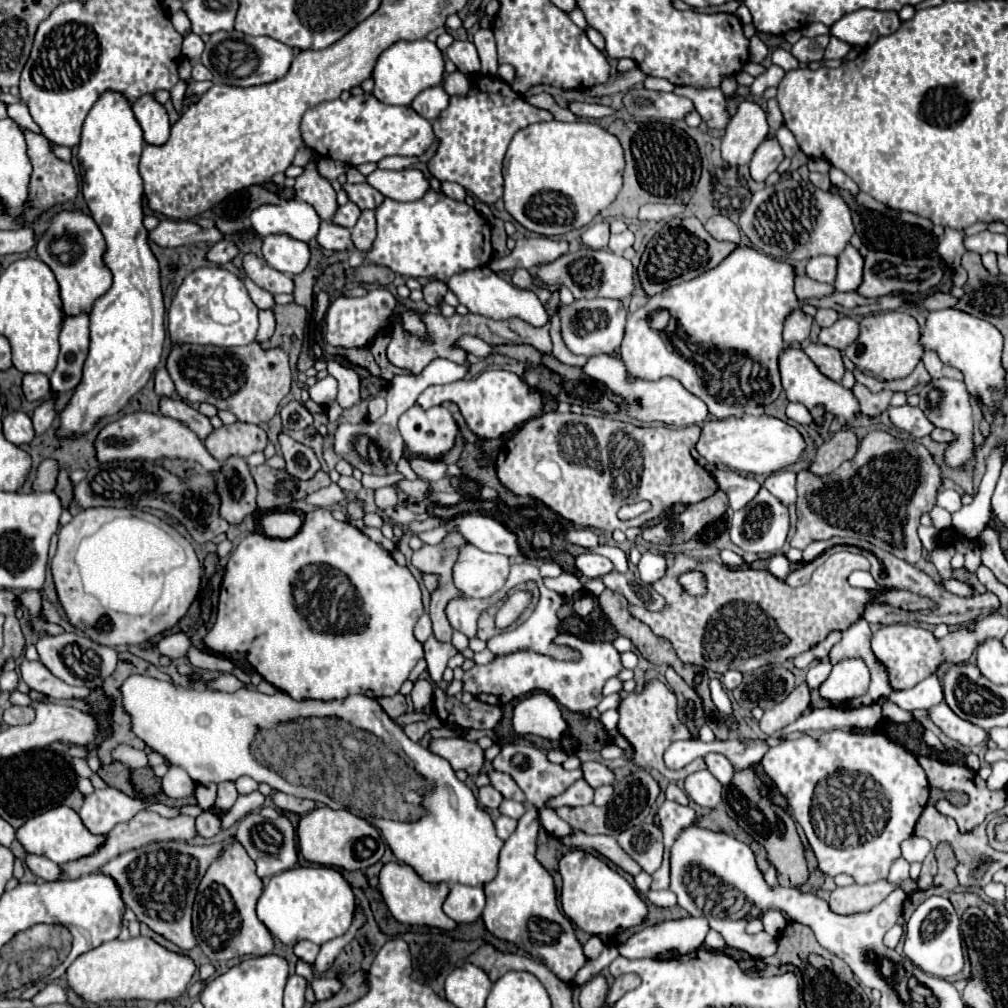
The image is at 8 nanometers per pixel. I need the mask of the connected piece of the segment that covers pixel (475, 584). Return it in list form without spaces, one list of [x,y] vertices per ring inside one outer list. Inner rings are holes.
[[[471,544],[459,546],[457,564],[453,570],[455,586],[461,594],[471,598],[489,598],[503,588],[509,574],[509,558],[503,554],[489,554]]]

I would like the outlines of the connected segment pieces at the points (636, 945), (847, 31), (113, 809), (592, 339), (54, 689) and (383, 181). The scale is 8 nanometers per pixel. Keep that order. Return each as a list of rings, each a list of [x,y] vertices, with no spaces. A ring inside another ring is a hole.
[[[681,918],[645,926],[619,946],[619,956],[627,960],[657,958],[661,952],[673,948],[679,954],[689,954],[705,942],[709,930],[705,918]]]
[[[855,10],[837,20],[829,30],[831,36],[851,44],[851,46],[871,46],[881,36],[895,32],[901,26],[897,12],[881,10]]]
[[[103,788],[93,790],[89,794],[79,810],[79,816],[83,824],[93,834],[107,834],[115,828],[119,822],[129,822],[139,810],[157,812],[165,818],[177,818],[177,816],[199,816],[203,810],[197,806],[183,806],[183,808],[171,808],[161,802],[149,802],[149,800],[137,800],[131,798],[115,788]]]
[[[593,298],[593,300],[575,300],[571,306],[561,306],[561,336],[565,346],[573,354],[611,354],[619,350],[623,340],[627,312],[619,300],[609,298]]]
[[[23,660],[21,666],[21,680],[37,692],[47,694],[53,700],[83,700],[89,690],[87,688],[75,688],[75,686],[67,686],[65,682],[61,682],[59,678],[55,678],[41,662],[31,662],[31,660]]]
[[[377,168],[367,176],[367,184],[371,184],[375,190],[379,190],[383,196],[399,202],[413,202],[419,200],[427,188],[429,182],[419,170],[381,170]]]

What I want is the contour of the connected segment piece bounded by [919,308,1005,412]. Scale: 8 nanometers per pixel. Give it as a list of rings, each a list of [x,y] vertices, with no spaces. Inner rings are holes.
[[[957,308],[933,310],[925,320],[919,344],[923,346],[923,350],[935,350],[941,362],[959,368],[965,376],[969,394],[971,396],[979,394],[981,400],[991,408],[991,412],[997,408],[999,400],[1005,398],[1005,382],[1003,382],[1003,368],[1001,368],[1003,336],[991,322],[975,318]],[[995,386],[1001,386],[1001,390],[993,392]]]

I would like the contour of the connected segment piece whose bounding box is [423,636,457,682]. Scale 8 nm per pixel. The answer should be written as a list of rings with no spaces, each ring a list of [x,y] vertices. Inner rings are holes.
[[[431,636],[431,638],[423,644],[423,650],[425,650],[427,672],[429,672],[431,680],[433,680],[433,682],[441,682],[443,670],[447,668],[447,660],[457,654],[457,648],[455,648],[451,642],[449,642],[449,644],[443,644],[443,642],[437,642],[435,636]]]

